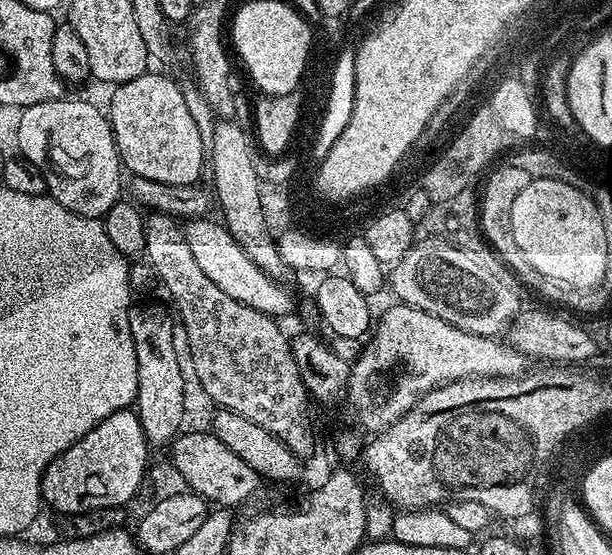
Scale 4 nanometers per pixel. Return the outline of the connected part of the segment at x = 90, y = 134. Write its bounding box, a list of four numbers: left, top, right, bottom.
[18,97,122,218]

